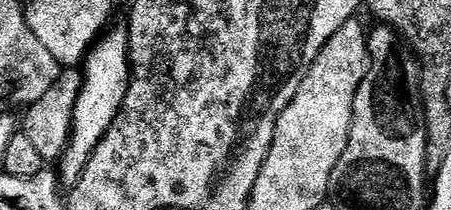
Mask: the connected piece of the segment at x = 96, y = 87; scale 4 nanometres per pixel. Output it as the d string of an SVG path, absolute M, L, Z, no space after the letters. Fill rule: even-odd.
M124 26L115 27L102 34L83 60L83 78L79 101L75 105L73 114L73 131L69 134L67 149L61 154L59 160L60 182L69 189L79 181L91 153L95 151L95 145L99 145L99 141L104 137L111 121L117 116L129 88L131 78L129 33Z

